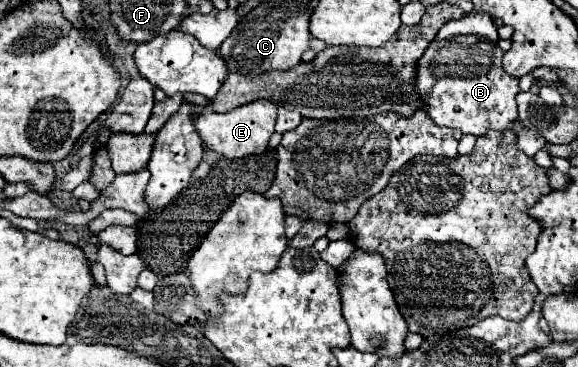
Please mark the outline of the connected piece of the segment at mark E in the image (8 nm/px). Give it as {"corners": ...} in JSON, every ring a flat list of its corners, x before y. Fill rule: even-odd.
{"corners":[[256,100,250,104,244,104,240,108,234,108,230,112,212,112,202,110,196,120,196,132,204,140,204,144,210,150,216,150,228,158,244,158,252,154,264,154,268,148,268,140,274,134,276,124,276,110,278,106,270,100]]}

